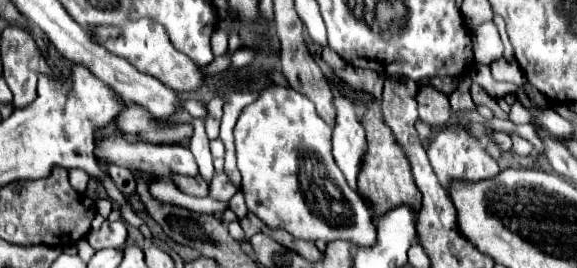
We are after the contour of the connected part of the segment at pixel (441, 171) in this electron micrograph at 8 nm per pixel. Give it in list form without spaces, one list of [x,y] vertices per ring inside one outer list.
[[[461,124],[449,126],[449,128],[441,128],[435,138],[429,142],[427,146],[427,156],[429,162],[441,182],[441,186],[445,188],[451,180],[483,180],[483,178],[493,178],[499,174],[499,166],[497,162],[481,148],[479,140]]]

